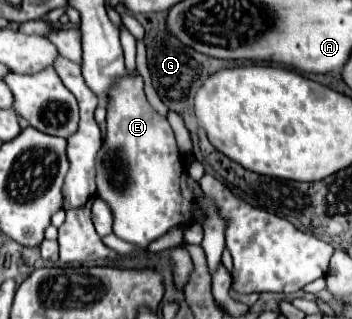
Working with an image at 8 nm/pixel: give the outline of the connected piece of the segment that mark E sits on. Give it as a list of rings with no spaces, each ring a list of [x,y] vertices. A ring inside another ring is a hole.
[[[124,77],[120,93],[106,109],[108,133],[96,167],[98,197],[104,197],[114,213],[114,235],[146,251],[170,227],[192,221],[194,197],[186,185],[186,169],[170,123],[148,105],[142,77]]]

